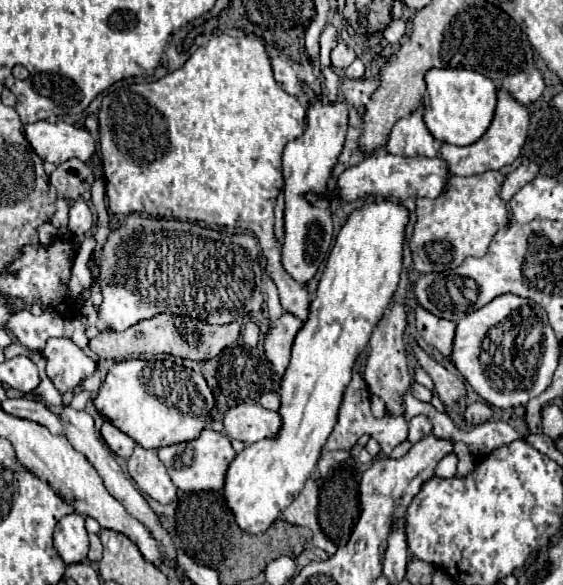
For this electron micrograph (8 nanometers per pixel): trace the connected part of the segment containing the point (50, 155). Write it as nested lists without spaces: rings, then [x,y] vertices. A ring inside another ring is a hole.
[[[36,121],[22,127],[24,137],[42,161],[60,165],[70,157],[90,161],[94,139],[86,129],[78,129],[66,121]]]

